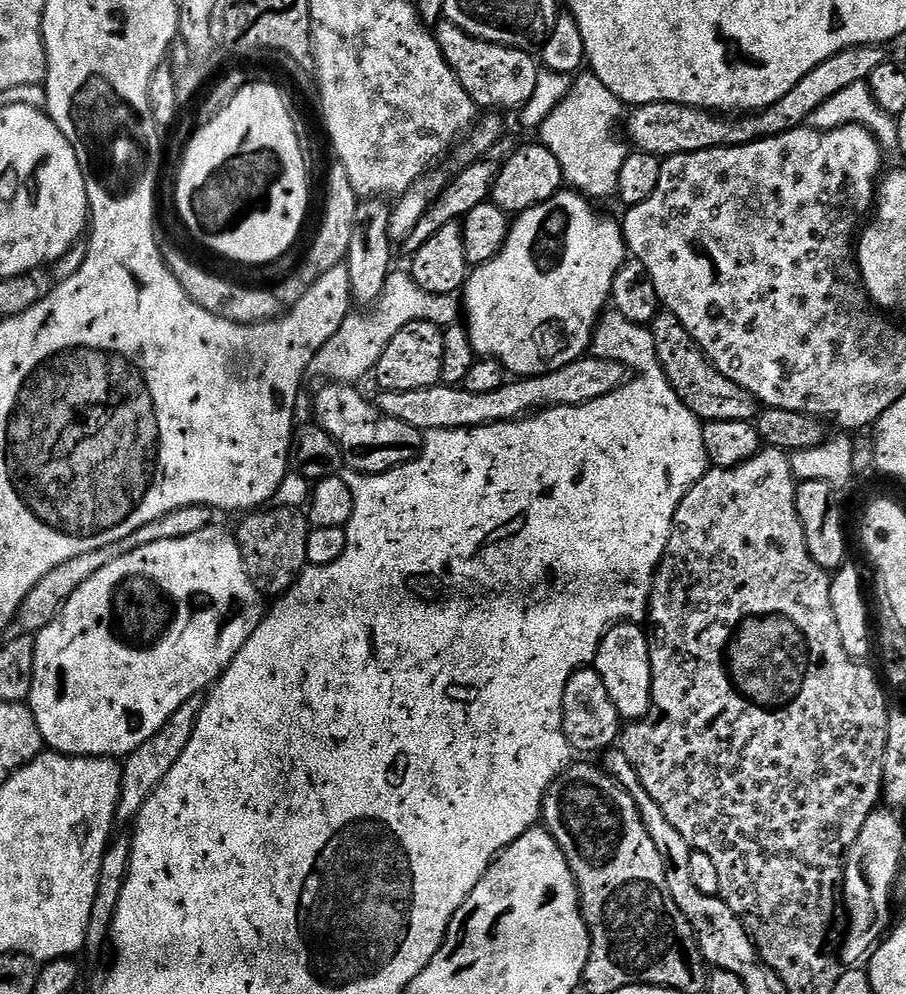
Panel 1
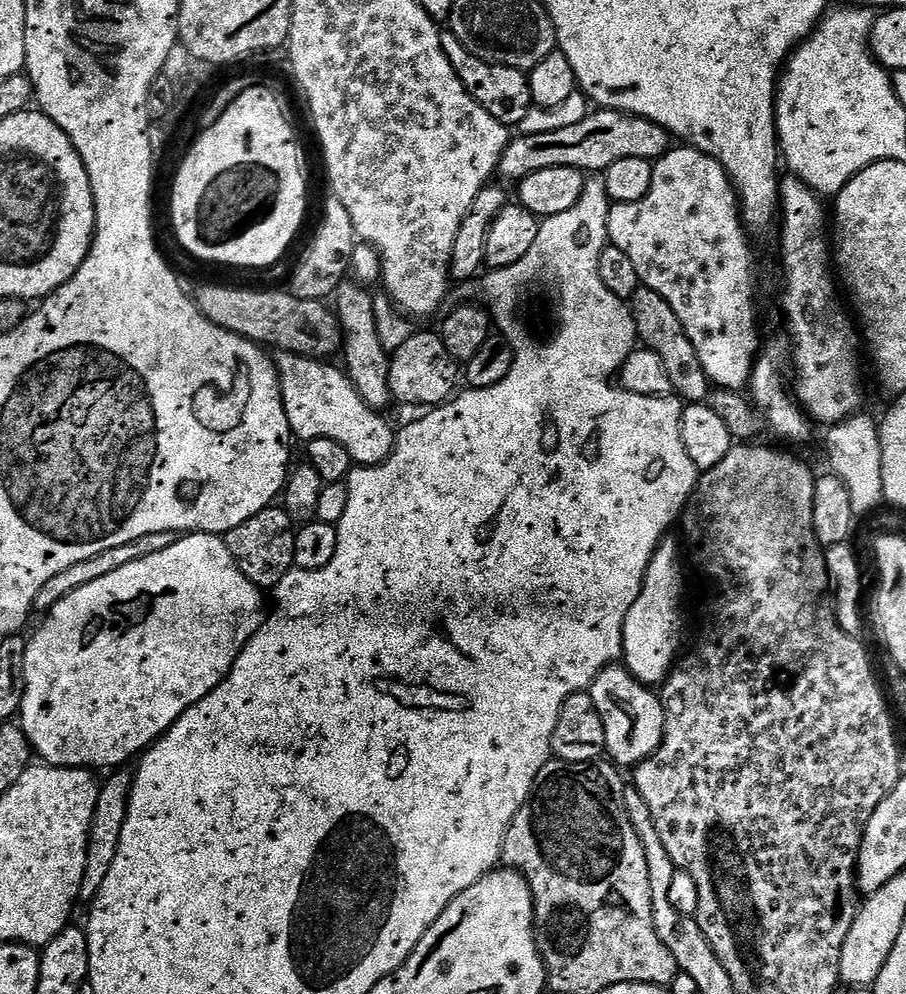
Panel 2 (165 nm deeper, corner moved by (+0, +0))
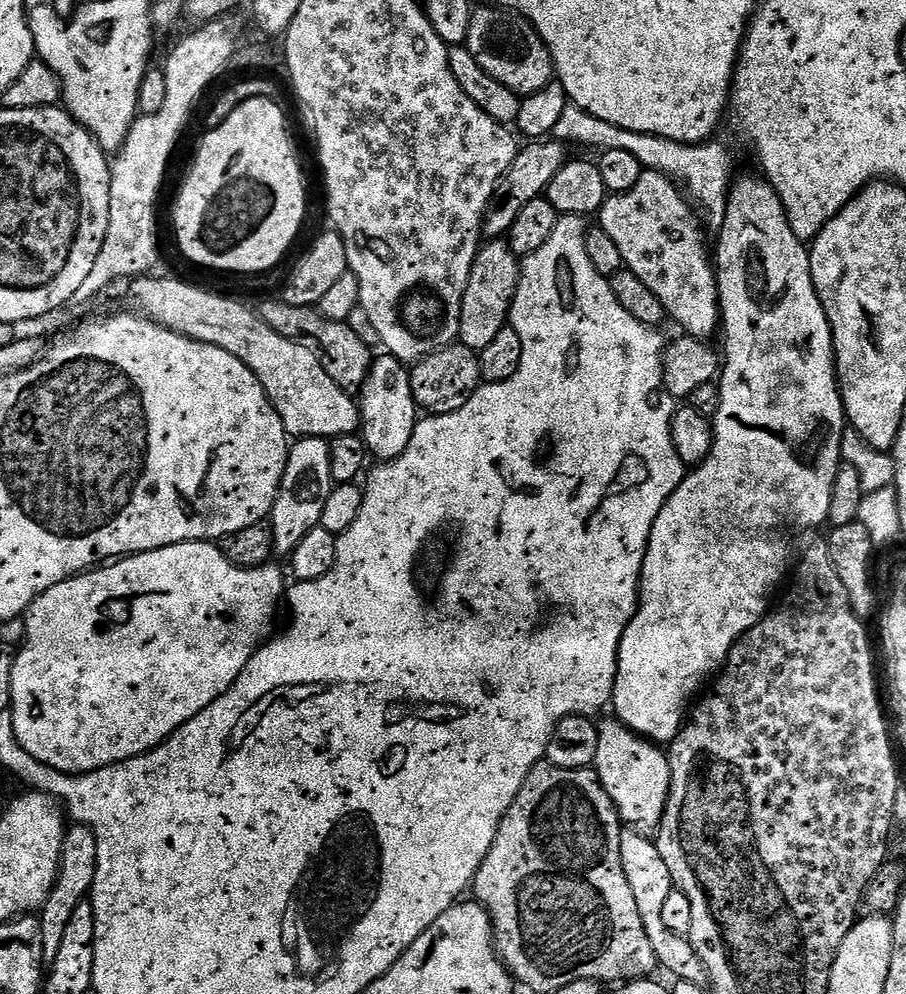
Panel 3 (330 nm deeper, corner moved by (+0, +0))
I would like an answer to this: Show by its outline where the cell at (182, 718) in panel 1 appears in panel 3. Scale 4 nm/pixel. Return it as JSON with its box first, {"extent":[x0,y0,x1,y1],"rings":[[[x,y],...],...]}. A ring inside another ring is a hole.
{"extent":[38,823,98,962],"rings":[[[73,823],[64,833],[58,878],[54,882],[52,893],[49,894],[44,907],[38,913],[45,961],[50,962],[58,955],[66,926],[70,923],[74,910],[78,910],[78,906],[89,899],[94,874],[97,870],[98,842],[94,838],[94,834],[85,824]]]}

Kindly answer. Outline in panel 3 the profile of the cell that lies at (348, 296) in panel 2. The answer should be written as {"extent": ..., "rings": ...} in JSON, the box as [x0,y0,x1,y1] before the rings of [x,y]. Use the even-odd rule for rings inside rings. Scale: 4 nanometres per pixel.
{"extent":[358,355,418,462],"rings":[[[377,355],[366,382],[358,389],[358,407],[359,431],[363,435],[369,457],[376,462],[396,460],[406,450],[406,446],[410,446],[410,438],[418,423],[418,409],[414,402],[409,369],[390,355]]]}

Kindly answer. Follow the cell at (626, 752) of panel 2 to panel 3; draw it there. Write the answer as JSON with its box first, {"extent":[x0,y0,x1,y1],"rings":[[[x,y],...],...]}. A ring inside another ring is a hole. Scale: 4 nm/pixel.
{"extent":[594,718,672,837],"rings":[[[615,718],[601,719],[598,727],[598,754],[594,765],[596,777],[602,782],[606,794],[610,794],[621,825],[643,836],[655,837],[666,810],[672,777],[665,749],[636,736]]]}

